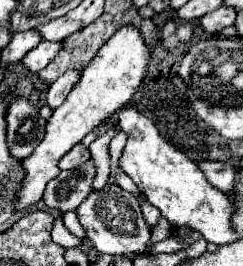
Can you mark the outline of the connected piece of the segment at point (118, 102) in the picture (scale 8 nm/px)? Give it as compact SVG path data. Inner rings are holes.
M126 24L124 28L120 28L98 50L96 58L84 68L82 78L72 88L66 102L60 108L56 108L54 114L48 118L46 138L34 148L34 152L28 158L24 158L26 176L24 176L20 196L18 196L18 204L16 204L18 210L36 204L42 198L42 192L44 192L46 184L60 174L60 168L58 168L60 158L74 144L78 144L88 132L92 132L112 112L120 110L124 104L130 102L130 98L134 96L134 92L138 90L138 86L142 84L142 80L146 76L150 58L152 58L150 46L144 42L142 32L138 28L134 28L132 24Z

